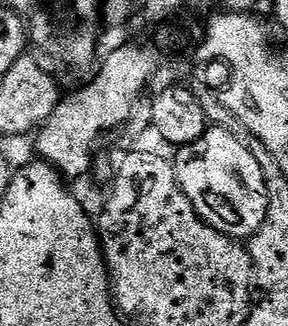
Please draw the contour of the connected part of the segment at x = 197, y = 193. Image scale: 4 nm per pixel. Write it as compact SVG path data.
M210 126L198 138L198 142L183 145L174 159L176 177L186 198L198 213L214 230L226 234L232 240L248 242L262 226L268 213L268 183L264 177L264 168L258 166L251 147L236 137L235 131L219 126Z

